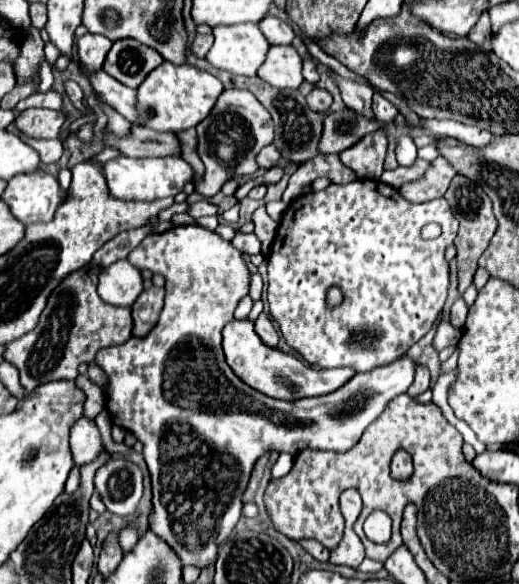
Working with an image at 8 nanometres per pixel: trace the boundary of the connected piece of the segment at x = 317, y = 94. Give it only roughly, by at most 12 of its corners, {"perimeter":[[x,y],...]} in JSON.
{"perimeter":[[314,88],[306,102],[314,112],[328,112],[332,96]]}

